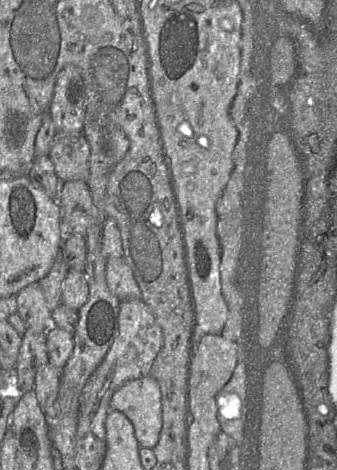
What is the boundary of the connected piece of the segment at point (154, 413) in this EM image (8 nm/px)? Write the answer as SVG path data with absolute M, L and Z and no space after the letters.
M147 375L123 384L112 395L110 408L123 413L131 421L141 447L153 448L157 444L162 427L162 413L161 391L155 378Z

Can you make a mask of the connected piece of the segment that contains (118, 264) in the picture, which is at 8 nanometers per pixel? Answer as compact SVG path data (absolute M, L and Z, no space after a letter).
M124 256L106 259L105 274L109 289L119 301L141 299L141 291Z

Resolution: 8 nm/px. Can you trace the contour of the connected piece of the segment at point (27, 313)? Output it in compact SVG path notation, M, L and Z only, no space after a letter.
M39 282L24 287L17 293L17 313L24 321L26 328L46 331L52 325L51 311Z

